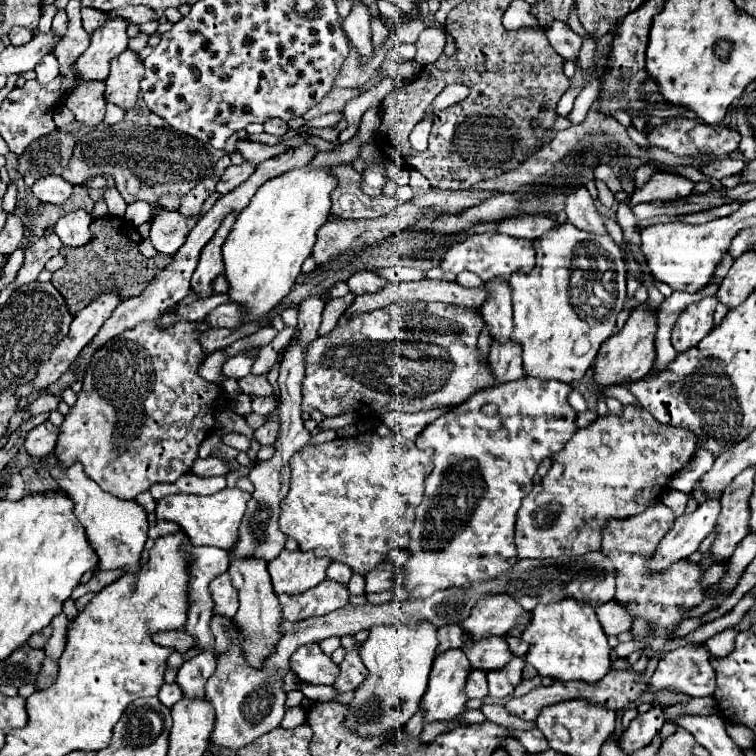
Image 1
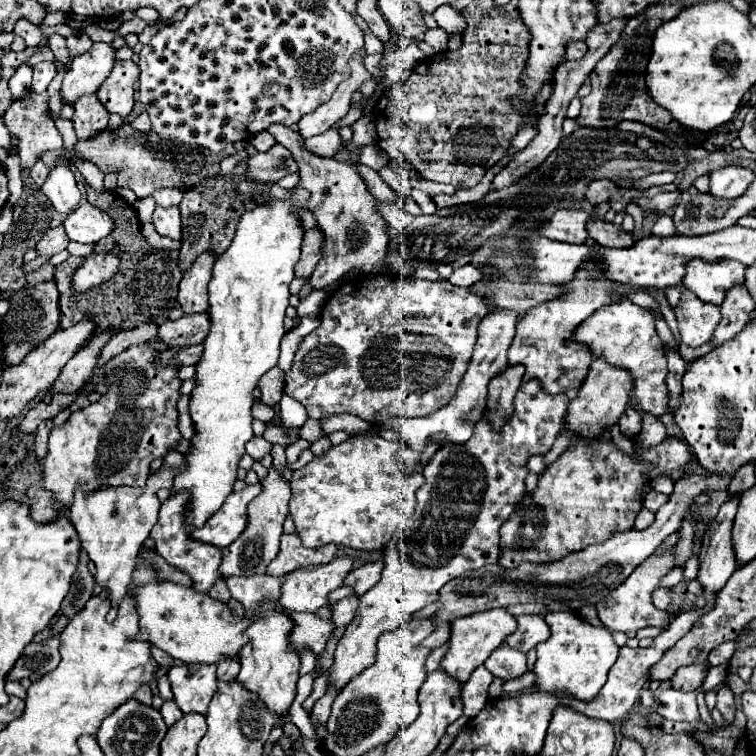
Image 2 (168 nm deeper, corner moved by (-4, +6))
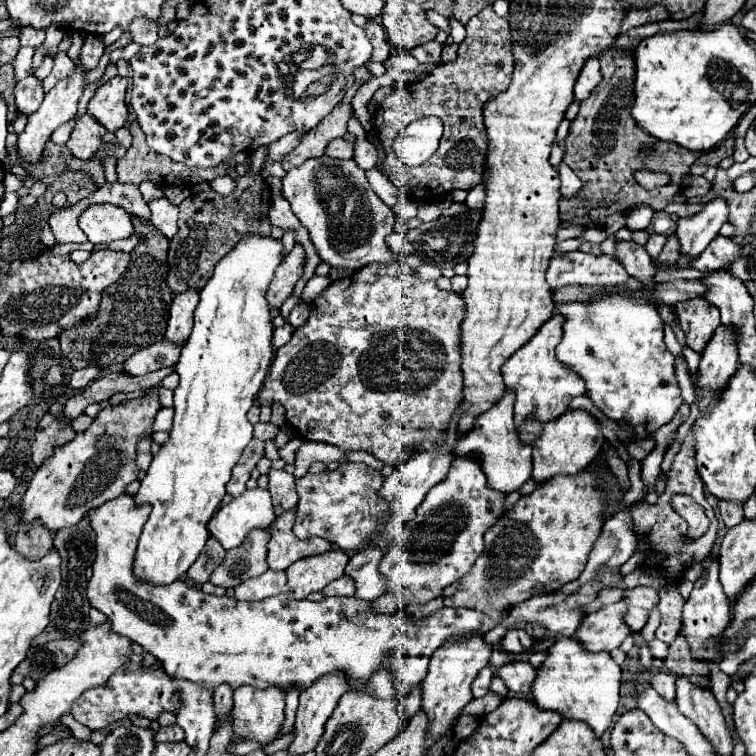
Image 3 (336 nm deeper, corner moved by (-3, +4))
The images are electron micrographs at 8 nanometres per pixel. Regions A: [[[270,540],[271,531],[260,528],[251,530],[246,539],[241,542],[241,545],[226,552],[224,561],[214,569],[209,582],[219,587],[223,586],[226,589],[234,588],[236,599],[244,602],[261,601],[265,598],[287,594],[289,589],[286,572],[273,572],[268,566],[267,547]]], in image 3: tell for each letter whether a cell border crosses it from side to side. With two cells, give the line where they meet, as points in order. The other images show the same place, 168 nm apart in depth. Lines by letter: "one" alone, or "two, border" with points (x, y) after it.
A: two, border (269, 569), (254, 577), (243, 579), (234, 588)

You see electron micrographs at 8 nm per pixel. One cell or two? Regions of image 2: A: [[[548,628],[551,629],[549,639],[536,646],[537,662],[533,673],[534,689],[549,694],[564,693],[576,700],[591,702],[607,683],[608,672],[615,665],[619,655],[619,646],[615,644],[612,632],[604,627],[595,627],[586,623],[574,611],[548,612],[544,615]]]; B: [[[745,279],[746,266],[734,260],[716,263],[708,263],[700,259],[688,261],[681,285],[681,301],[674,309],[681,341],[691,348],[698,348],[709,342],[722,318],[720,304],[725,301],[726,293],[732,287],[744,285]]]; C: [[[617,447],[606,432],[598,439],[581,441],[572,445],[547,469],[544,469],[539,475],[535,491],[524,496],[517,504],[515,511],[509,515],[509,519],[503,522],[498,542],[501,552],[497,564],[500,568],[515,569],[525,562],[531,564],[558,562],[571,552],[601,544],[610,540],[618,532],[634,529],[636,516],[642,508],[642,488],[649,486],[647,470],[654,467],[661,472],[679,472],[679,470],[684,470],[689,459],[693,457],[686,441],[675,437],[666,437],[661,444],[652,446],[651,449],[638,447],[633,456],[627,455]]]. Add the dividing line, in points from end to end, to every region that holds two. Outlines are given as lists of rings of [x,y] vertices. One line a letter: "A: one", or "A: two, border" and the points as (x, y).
A: one
B: two, border (682, 288), (692, 291), (707, 302), (719, 305)
C: one

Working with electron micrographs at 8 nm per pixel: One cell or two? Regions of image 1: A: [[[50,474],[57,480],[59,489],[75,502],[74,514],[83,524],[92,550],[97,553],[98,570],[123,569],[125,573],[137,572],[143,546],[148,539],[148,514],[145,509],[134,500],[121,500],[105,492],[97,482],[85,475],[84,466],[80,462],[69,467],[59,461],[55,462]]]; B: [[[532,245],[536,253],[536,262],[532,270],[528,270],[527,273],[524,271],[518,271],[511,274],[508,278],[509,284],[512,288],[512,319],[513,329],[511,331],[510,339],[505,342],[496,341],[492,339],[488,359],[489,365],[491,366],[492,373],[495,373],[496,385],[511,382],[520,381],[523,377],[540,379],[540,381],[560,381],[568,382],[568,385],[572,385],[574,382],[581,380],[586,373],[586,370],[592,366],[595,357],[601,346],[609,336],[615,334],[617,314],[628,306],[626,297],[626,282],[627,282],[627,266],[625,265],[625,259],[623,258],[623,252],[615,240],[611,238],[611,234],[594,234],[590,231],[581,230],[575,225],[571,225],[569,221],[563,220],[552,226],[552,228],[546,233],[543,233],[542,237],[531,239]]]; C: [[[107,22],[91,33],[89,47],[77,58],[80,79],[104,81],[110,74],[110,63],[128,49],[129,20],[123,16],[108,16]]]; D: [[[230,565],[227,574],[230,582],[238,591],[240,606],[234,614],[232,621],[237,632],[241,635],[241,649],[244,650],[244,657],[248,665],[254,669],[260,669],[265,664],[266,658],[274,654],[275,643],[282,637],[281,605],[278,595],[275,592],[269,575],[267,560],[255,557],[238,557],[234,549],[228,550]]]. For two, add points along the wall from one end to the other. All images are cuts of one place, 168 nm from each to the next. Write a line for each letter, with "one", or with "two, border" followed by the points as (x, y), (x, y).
A: one
B: two, border (509, 340), (520, 347), (521, 361), (527, 376)
C: one
D: one

